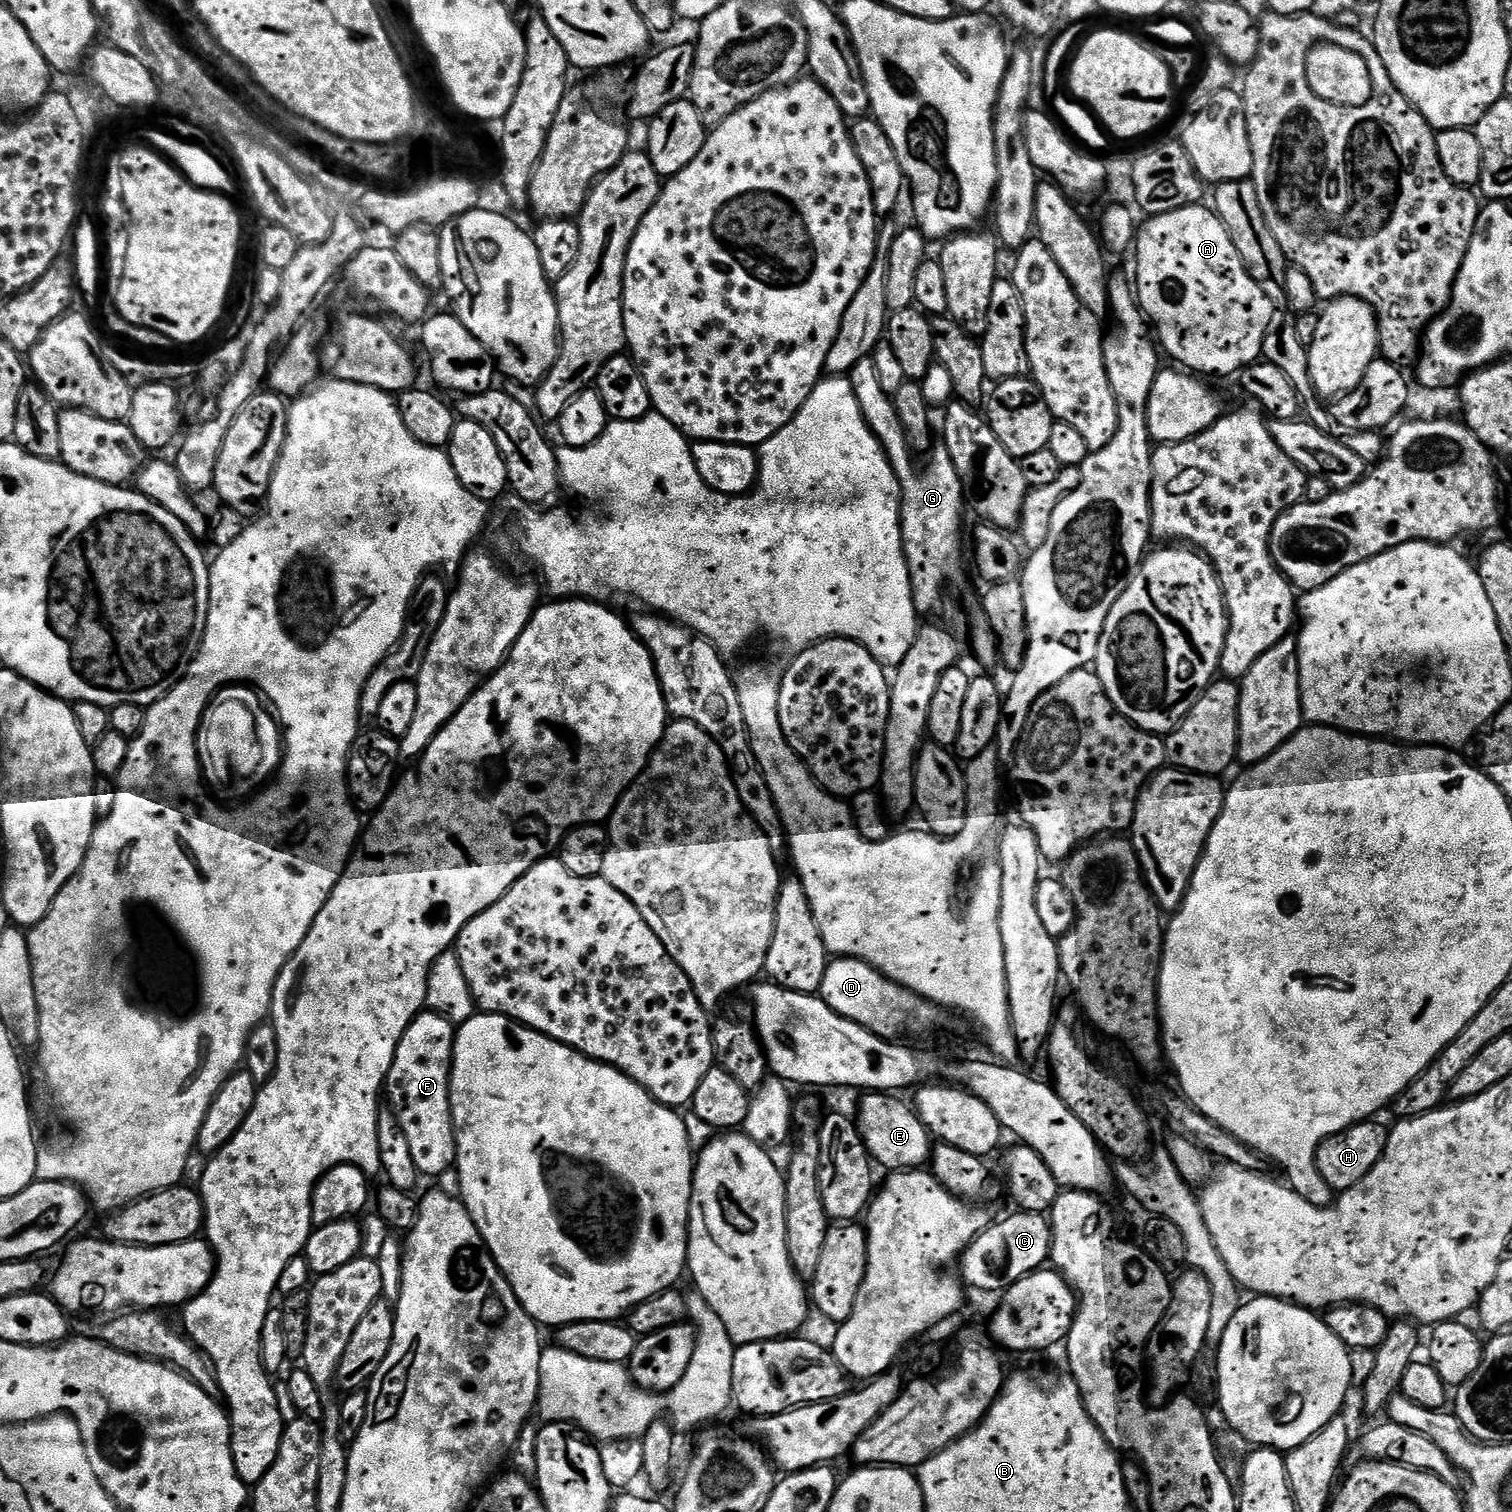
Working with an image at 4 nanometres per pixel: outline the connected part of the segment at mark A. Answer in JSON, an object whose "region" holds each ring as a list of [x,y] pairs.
{"region":[[[1193,206],[1190,208],[1170,210],[1161,216],[1153,216],[1145,219],[1145,224],[1143,221],[1134,245],[1134,253],[1136,252],[1134,287],[1136,289],[1136,298],[1140,301],[1141,310],[1154,325],[1154,332],[1158,337],[1159,347],[1163,349],[1165,353],[1168,351],[1169,354],[1177,360],[1175,363],[1179,365],[1181,369],[1187,370],[1192,374],[1203,374],[1205,377],[1228,376],[1231,372],[1232,375],[1239,373],[1241,368],[1246,368],[1249,364],[1257,363],[1257,361],[1261,359],[1264,350],[1266,330],[1270,326],[1270,322],[1274,319],[1274,311],[1272,312],[1272,300],[1268,297],[1267,291],[1269,289],[1265,287],[1265,285],[1259,284],[1258,281],[1249,274],[1246,270],[1246,266],[1242,262],[1242,258],[1238,254],[1238,250],[1234,250],[1234,242],[1226,230],[1226,226],[1220,221],[1220,217],[1216,215],[1211,207],[1204,207],[1205,206]]]}

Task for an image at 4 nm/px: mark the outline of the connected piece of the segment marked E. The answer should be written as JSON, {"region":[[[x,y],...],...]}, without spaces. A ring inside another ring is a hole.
{"region":[[[865,1093],[856,1113],[863,1142],[873,1161],[888,1172],[923,1167],[931,1159],[932,1136],[915,1109],[889,1093]]]}

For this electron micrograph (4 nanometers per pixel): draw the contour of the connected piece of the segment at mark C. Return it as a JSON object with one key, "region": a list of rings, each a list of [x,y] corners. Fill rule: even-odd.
{"region":[[[1012,1210],[1005,1220],[989,1223],[988,1227],[983,1228],[970,1242],[970,1246],[958,1261],[958,1276],[961,1281],[967,1284],[969,1289],[977,1288],[980,1292],[1003,1293],[1004,1289],[1018,1282],[1023,1276],[1029,1276],[1031,1272],[1039,1272],[1049,1263],[1052,1255],[1052,1221],[1043,1212],[1021,1212]]]}

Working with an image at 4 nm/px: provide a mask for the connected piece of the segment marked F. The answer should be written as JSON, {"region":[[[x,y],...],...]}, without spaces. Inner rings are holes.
{"region":[[[419,1012],[406,1034],[402,1034],[402,1042],[398,1042],[392,1069],[388,1072],[389,1081],[400,1083],[400,1129],[410,1145],[414,1166],[418,1166],[424,1178],[439,1178],[446,1170],[456,1167],[456,1127],[450,1102],[456,1030],[457,1025],[438,1012]]]}

